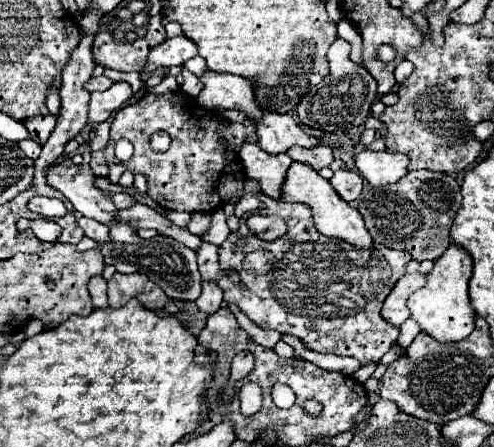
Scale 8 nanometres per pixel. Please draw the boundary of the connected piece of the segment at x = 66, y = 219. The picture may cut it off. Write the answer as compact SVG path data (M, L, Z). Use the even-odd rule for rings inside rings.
M67 199L62 201L67 207L67 213L62 219L54 219L56 223L62 225L62 235L58 237L58 241L60 241L60 243L78 243L78 241L82 241L84 231L78 227L76 217L72 215L73 205ZM72 233L76 233L76 235L72 235Z

